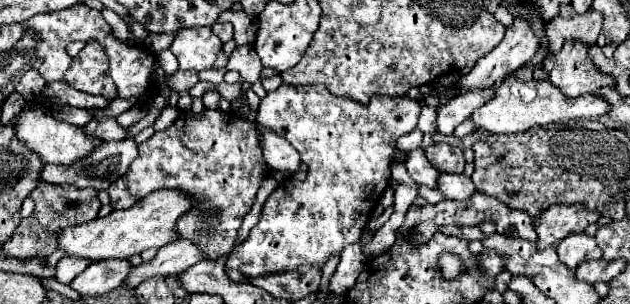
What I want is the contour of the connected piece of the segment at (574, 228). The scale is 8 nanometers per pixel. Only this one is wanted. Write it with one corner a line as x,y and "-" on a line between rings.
552,205
534,221
538,233
538,249
546,249
570,233
582,233
590,223
598,221
598,213
586,211
582,205

